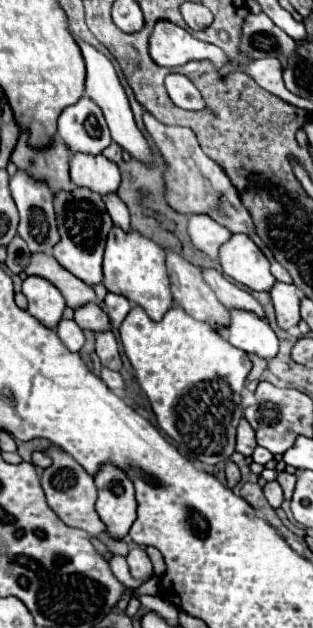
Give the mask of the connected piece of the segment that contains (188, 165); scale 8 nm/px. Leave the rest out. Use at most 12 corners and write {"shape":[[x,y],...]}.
{"shape":[[143,121],[167,161],[167,203],[207,213],[245,233],[293,283],[257,237],[225,171],[201,151],[189,127]]}

